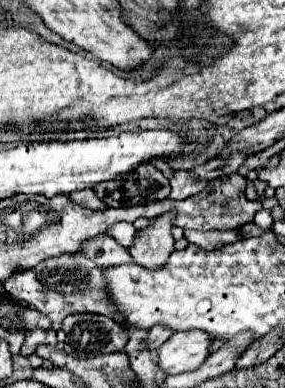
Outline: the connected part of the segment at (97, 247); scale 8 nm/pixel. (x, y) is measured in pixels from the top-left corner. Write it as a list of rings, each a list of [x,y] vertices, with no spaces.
[[[99,235],[87,243],[83,243],[81,253],[85,253],[89,259],[93,259],[97,265],[125,265],[131,263],[129,249],[119,245],[113,237],[109,235]]]

